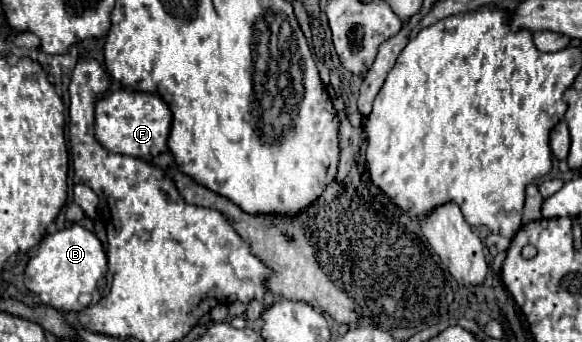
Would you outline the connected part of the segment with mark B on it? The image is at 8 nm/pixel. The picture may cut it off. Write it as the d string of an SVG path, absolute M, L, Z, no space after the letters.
M71 225L57 233L45 235L37 247L37 253L29 259L25 267L25 285L29 291L37 293L43 303L59 311L81 311L79 295L93 295L93 303L101 297L101 281L107 275L107 257L101 241L95 233L81 225Z

